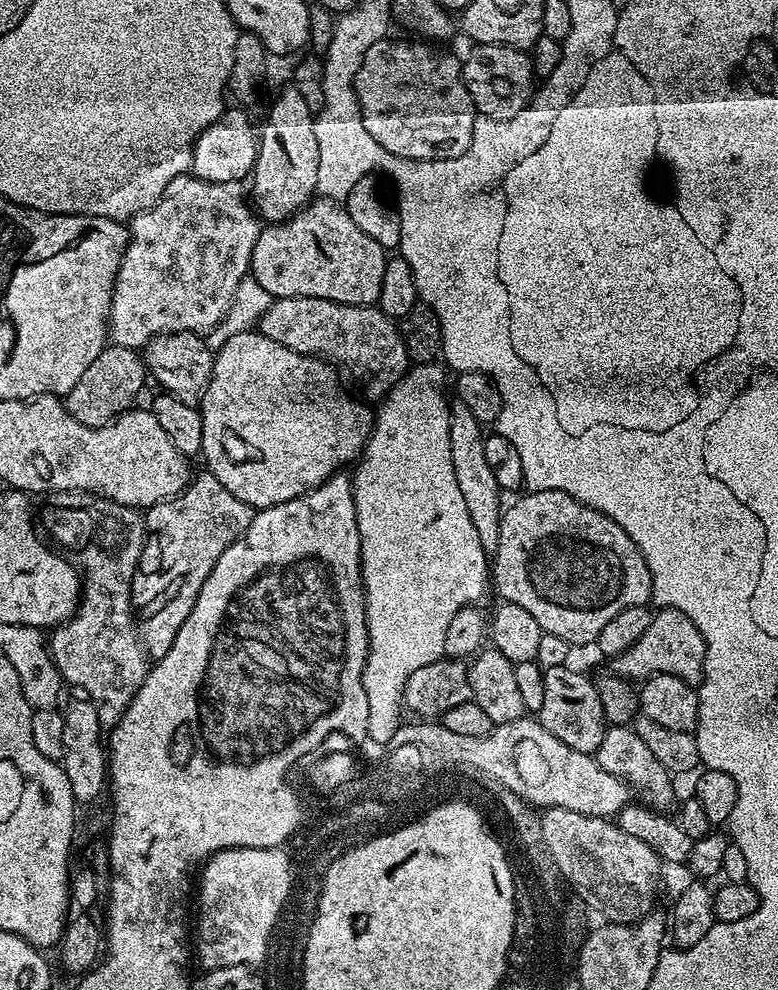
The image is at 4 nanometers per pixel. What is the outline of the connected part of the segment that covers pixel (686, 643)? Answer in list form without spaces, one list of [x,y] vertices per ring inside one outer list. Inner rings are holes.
[[[662,608],[653,615],[650,627],[630,650],[626,650],[620,656],[611,661],[611,671],[619,676],[626,676],[633,682],[643,682],[649,676],[658,674],[670,674],[682,678],[682,682],[693,686],[699,685],[704,670],[706,658],[706,646],[698,626],[686,618],[677,608]]]

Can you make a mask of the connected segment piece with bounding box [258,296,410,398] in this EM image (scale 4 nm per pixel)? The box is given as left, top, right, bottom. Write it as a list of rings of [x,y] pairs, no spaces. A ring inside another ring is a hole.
[[[309,296],[276,298],[273,299],[272,305],[260,315],[258,331],[266,338],[274,338],[274,342],[298,354],[303,356],[319,354],[337,369],[345,368],[364,387],[364,392],[368,396],[383,397],[410,368],[410,357],[397,325],[376,306],[339,304],[326,298],[310,298]]]

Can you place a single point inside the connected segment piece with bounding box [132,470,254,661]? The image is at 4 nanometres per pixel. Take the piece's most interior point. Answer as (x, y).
(185, 535)

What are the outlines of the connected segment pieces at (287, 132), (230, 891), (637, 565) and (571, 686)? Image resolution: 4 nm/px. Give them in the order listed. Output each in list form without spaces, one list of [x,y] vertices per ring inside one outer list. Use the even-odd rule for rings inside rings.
[[[294,86],[284,88],[272,100],[268,108],[268,117],[264,120],[264,128],[258,132],[258,147],[256,149],[256,164],[250,177],[250,200],[264,222],[279,222],[289,220],[299,208],[304,207],[313,199],[318,182],[318,134],[316,133],[316,117],[306,106],[306,98],[298,94]]]
[[[283,847],[279,848],[227,848],[221,852],[216,852],[212,856],[209,856],[204,861],[202,867],[199,869],[200,872],[200,893],[195,893],[194,904],[196,900],[196,924],[194,920],[194,940],[196,936],[196,948],[194,944],[194,956],[200,959],[201,969],[207,970],[209,968],[221,968],[222,966],[242,966],[247,964],[249,966],[260,966],[269,959],[270,956],[270,945],[274,940],[274,933],[276,926],[282,919],[282,913],[285,911],[286,905],[289,903],[292,888],[294,892],[294,880],[292,884],[292,860],[284,853]]]
[[[562,490],[525,491],[521,500],[503,509],[497,552],[490,556],[490,580],[500,591],[499,599],[522,606],[544,632],[566,638],[571,646],[591,645],[602,634],[610,618],[630,606],[642,606],[652,599],[650,570],[636,543],[606,514],[578,503]]]
[[[562,664],[553,668],[544,668],[546,682],[546,698],[542,702],[542,710],[538,719],[558,742],[566,742],[570,750],[578,750],[594,754],[604,737],[606,721],[602,714],[602,702],[598,702],[598,690],[591,679],[588,680],[572,666]]]

